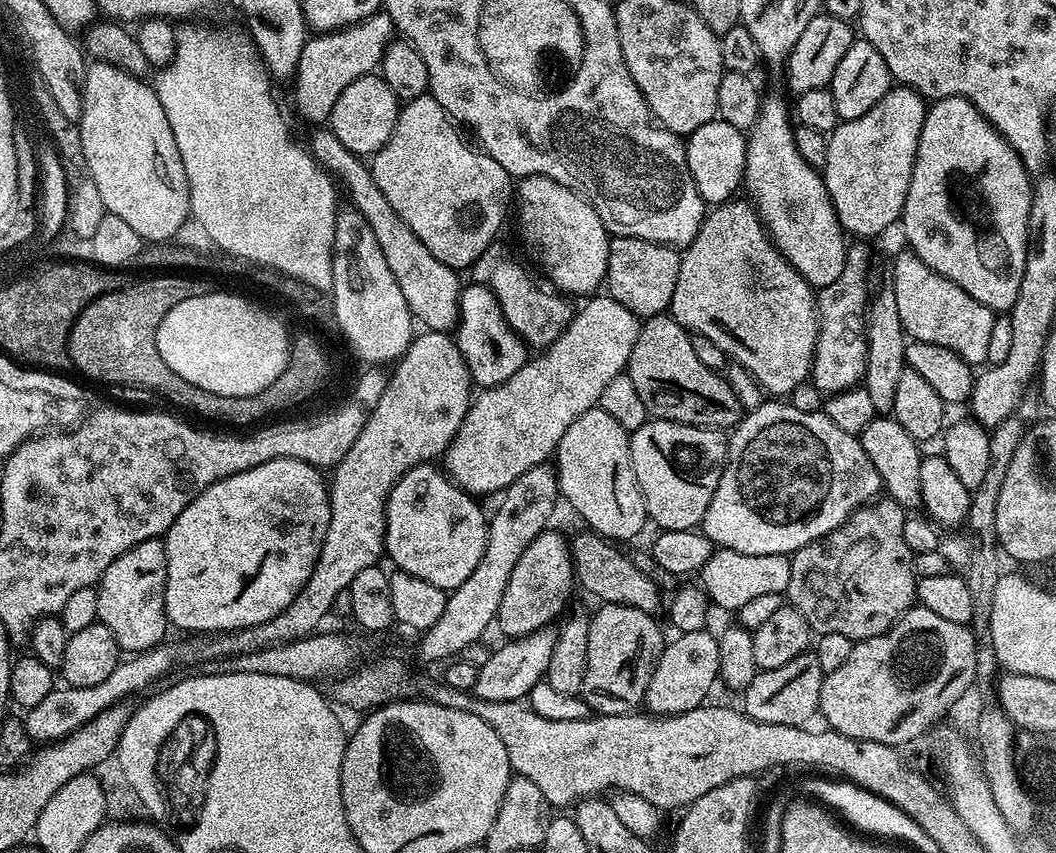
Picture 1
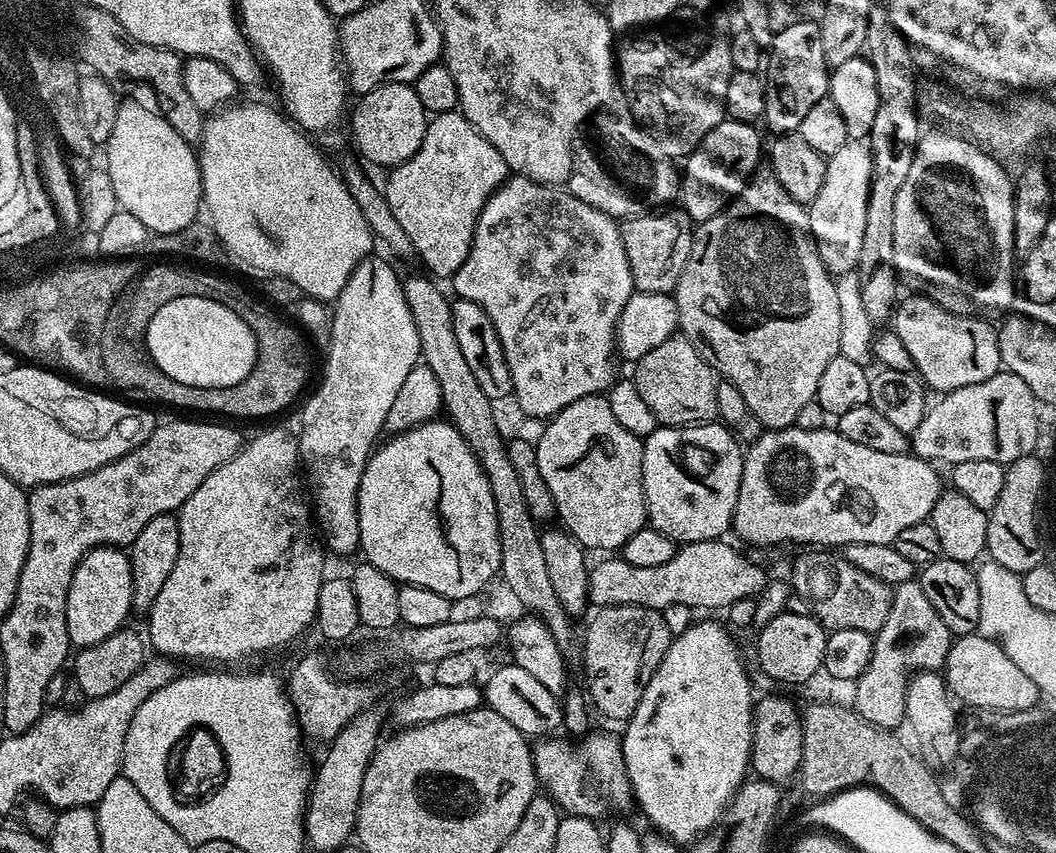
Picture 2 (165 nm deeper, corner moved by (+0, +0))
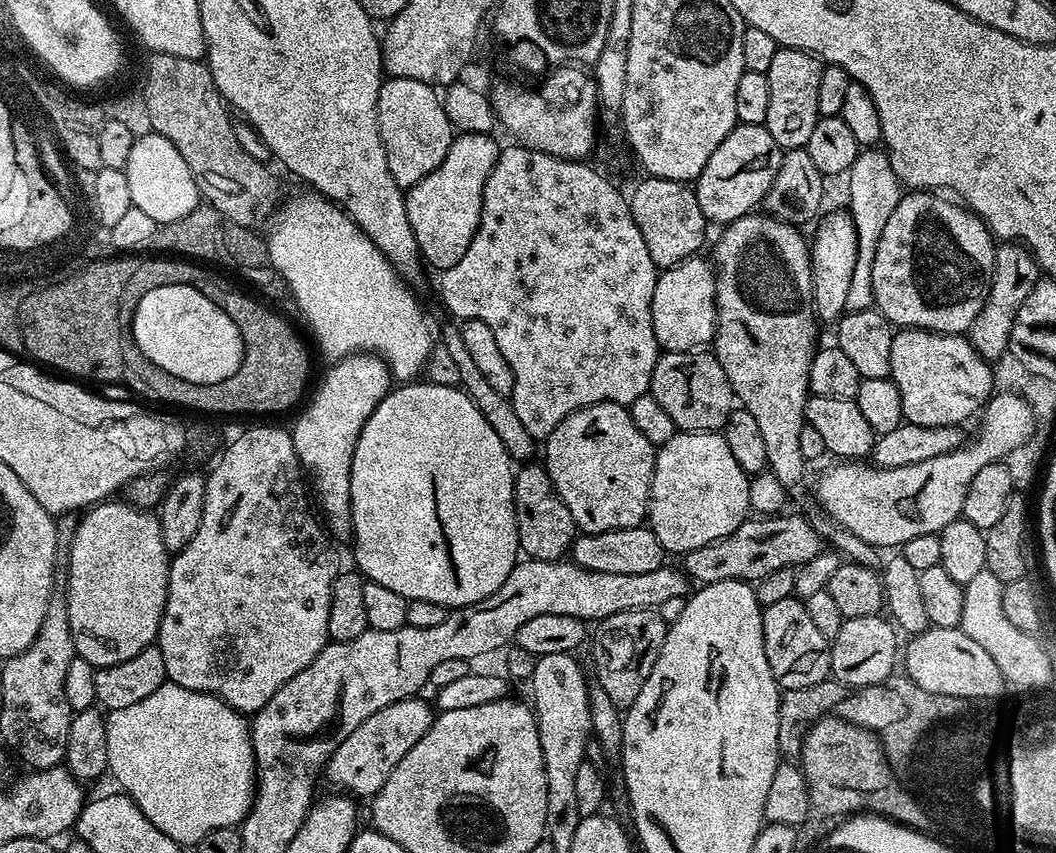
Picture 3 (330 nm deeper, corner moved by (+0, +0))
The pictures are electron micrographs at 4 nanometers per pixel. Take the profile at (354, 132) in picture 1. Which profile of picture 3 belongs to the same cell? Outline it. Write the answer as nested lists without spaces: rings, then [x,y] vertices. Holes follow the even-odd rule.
[[[388,78],[381,83],[378,94],[378,130],[386,150],[386,162],[394,182],[407,190],[422,182],[446,158],[454,139],[454,129],[444,109],[441,93],[433,85],[420,80]]]

